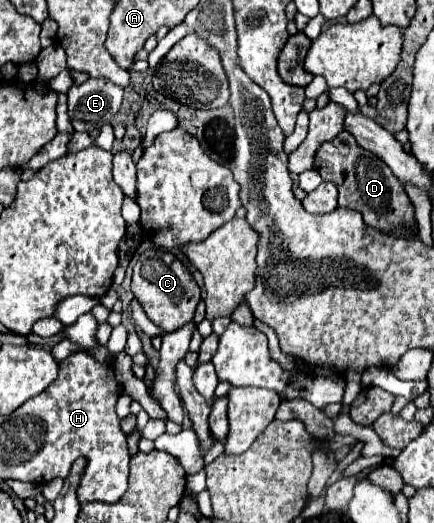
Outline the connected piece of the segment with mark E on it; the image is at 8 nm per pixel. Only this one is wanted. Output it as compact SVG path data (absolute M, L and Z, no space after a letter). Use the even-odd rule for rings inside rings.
M86 79L82 85L72 85L68 89L68 115L74 131L92 131L100 129L106 123L112 123L114 115L122 105L122 87L106 79Z

